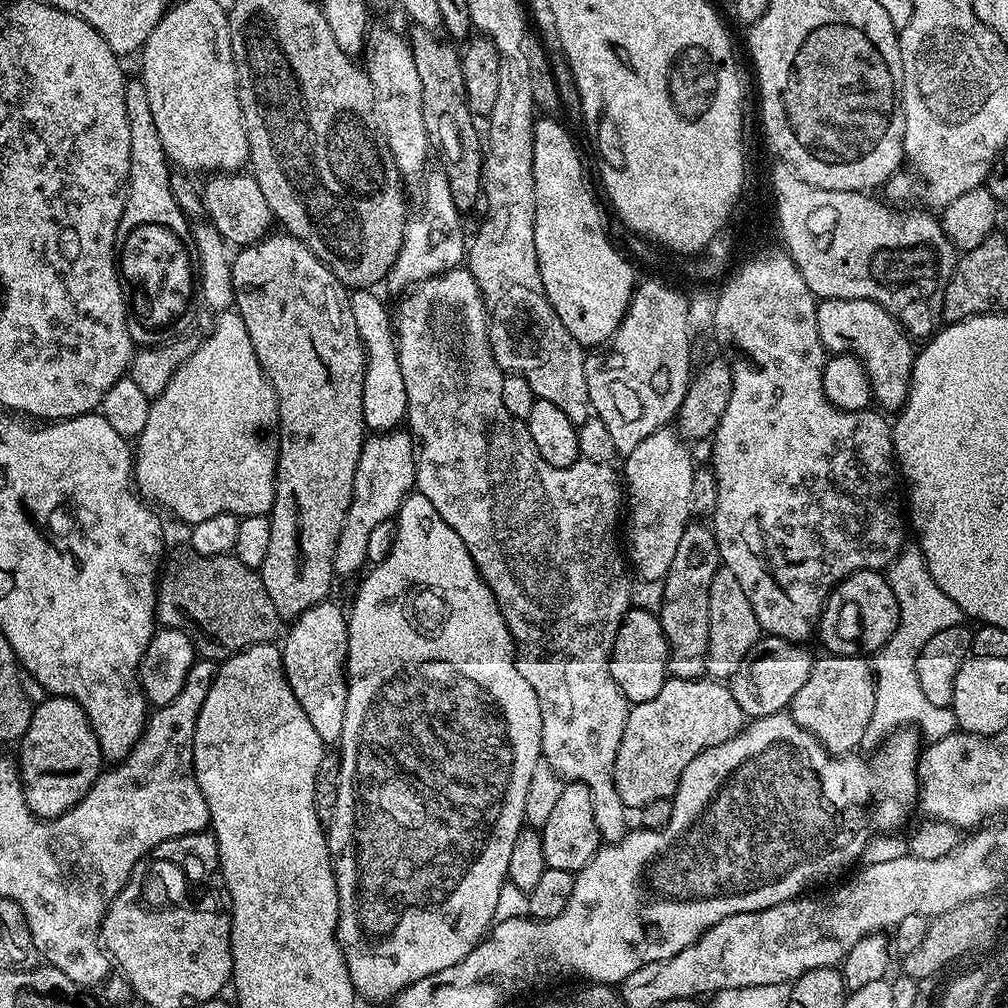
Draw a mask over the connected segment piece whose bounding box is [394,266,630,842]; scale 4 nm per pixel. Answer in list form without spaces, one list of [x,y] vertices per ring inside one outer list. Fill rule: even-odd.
[[[461,266],[458,268],[451,268],[450,271],[444,272],[440,276],[431,276],[428,280],[423,280],[421,284],[415,285],[403,297],[404,301],[400,304],[400,316],[395,317],[394,328],[398,333],[398,355],[400,358],[400,373],[402,374],[402,382],[406,382],[406,398],[408,399],[408,414],[406,417],[407,423],[412,423],[410,427],[411,433],[418,441],[418,451],[416,453],[416,487],[415,491],[422,493],[425,500],[430,502],[430,506],[434,510],[438,510],[438,514],[442,514],[442,518],[446,522],[446,526],[450,526],[450,530],[454,530],[454,534],[458,534],[458,538],[462,538],[462,542],[466,542],[466,550],[470,550],[470,558],[474,558],[474,566],[480,571],[480,577],[486,582],[486,586],[494,594],[494,598],[498,602],[498,606],[502,610],[502,618],[506,618],[508,629],[512,635],[512,640],[516,644],[516,665],[518,666],[518,674],[522,674],[522,678],[526,678],[526,682],[530,682],[530,686],[534,686],[534,694],[538,694],[538,706],[542,706],[542,746],[540,751],[543,759],[550,765],[553,770],[558,773],[565,781],[575,782],[578,784],[585,784],[590,790],[592,801],[594,802],[594,818],[596,819],[596,829],[600,831],[601,837],[605,841],[615,842],[620,840],[629,827],[628,816],[622,798],[618,794],[618,790],[612,781],[614,774],[614,758],[616,751],[620,745],[622,738],[622,730],[626,730],[626,718],[628,717],[628,709],[630,707],[628,699],[622,694],[622,690],[618,690],[618,686],[614,682],[614,678],[610,674],[610,666],[608,659],[612,656],[612,647],[614,646],[614,638],[618,626],[622,622],[622,618],[628,613],[630,607],[630,577],[629,569],[626,567],[626,556],[622,551],[622,540],[616,537],[616,531],[621,531],[622,528],[622,480],[618,475],[617,469],[612,464],[599,464],[598,462],[590,462],[589,460],[578,459],[575,460],[568,468],[555,468],[550,466],[550,462],[546,462],[542,458],[542,454],[538,454],[538,446],[534,446],[534,442],[530,438],[530,430],[527,423],[518,418],[514,418],[514,414],[510,414],[510,410],[506,410],[506,406],[502,406],[502,382],[505,378],[505,373],[502,371],[499,364],[496,363],[492,347],[490,346],[490,338],[488,337],[488,311],[484,305],[482,294],[478,290],[478,282],[474,282],[474,278],[468,273],[467,267]]]

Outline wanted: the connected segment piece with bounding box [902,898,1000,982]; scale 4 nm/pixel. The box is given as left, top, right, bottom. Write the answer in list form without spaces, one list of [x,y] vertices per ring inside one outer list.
[[[992,898],[967,900],[954,910],[931,917],[928,933],[922,938],[922,946],[915,948],[909,956],[903,957],[903,975],[910,976],[917,982],[927,981],[929,979],[927,976],[942,971],[951,960],[959,961],[961,954],[967,951],[971,953],[972,945],[995,933],[999,924],[1000,908]]]

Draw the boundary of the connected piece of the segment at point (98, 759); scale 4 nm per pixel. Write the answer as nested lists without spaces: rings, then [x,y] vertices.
[[[49,695],[33,707],[32,721],[24,737],[18,741],[18,748],[18,767],[24,787],[24,800],[29,810],[42,820],[52,820],[55,816],[69,812],[91,790],[106,764],[84,707],[68,696]]]

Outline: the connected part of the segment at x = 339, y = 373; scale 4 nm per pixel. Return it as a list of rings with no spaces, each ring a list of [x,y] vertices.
[[[269,234],[263,240],[257,240],[255,244],[246,244],[239,249],[240,252],[231,257],[232,261],[232,290],[231,295],[236,296],[235,307],[240,313],[242,322],[246,322],[246,330],[250,334],[250,342],[254,346],[254,354],[262,366],[265,376],[272,383],[276,391],[278,402],[278,414],[280,415],[280,453],[276,463],[276,501],[272,503],[270,519],[270,547],[266,550],[266,558],[259,568],[260,577],[266,586],[266,594],[270,594],[270,602],[274,602],[274,610],[278,610],[281,621],[291,622],[300,616],[310,606],[321,604],[329,599],[328,591],[332,588],[334,573],[332,559],[334,558],[334,546],[338,546],[338,534],[342,534],[342,522],[346,518],[346,510],[352,501],[354,490],[354,474],[356,463],[364,449],[366,439],[366,425],[364,422],[364,407],[362,406],[362,394],[364,393],[364,374],[366,371],[366,345],[360,339],[360,331],[354,318],[352,309],[352,297],[349,289],[345,288],[340,281],[321,260],[316,257],[304,243],[296,236],[287,234]]]

